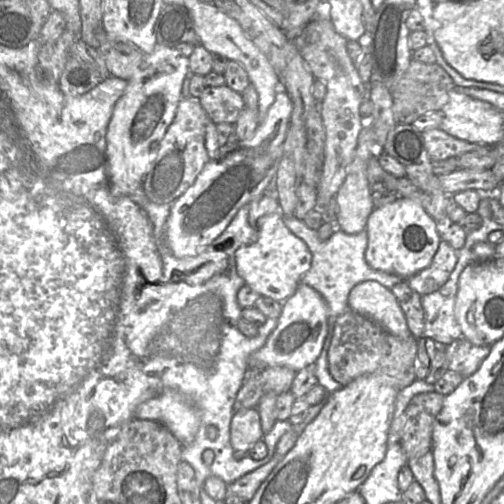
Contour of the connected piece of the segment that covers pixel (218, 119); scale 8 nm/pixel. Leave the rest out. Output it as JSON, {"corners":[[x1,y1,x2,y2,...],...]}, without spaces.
{"corners":[[227,85,206,86,198,98,209,119,215,124,234,124,244,108,242,94]]}

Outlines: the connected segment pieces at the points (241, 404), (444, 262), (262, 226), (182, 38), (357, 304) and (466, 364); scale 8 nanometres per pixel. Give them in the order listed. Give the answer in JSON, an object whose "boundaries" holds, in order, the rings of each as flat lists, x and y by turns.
{"boundaries":[[[284,366,252,371,255,372,254,375,244,380,237,393,233,405,234,412,245,408,255,408,268,392,274,392,279,396,289,391,297,373]],[[441,239,431,264,405,280,413,291,420,295,438,290,446,283,455,268,458,260,457,251]],[[280,208,259,218,256,229,258,236,251,243,241,245,235,253,237,272,260,296,284,302,295,293,301,277,309,270,312,253,307,244,285,226]],[[164,4,154,25,156,44,173,47,178,43,200,44,188,9]],[[377,281,356,284,349,293,348,303,352,310,370,318,391,335,399,338,412,335,399,300]],[[462,336,445,346,448,370,468,377,479,368,490,353,490,349,490,345,475,345]]]}

